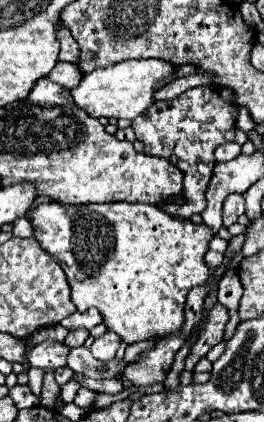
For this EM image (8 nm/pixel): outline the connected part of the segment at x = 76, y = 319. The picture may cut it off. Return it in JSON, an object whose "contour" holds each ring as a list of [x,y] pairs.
{"contour":[[[91,308],[87,312],[73,312],[61,324],[65,328],[69,328],[69,330],[73,330],[73,328],[87,328],[87,330],[91,330],[93,326],[97,326],[101,322],[103,322],[103,316],[99,314],[99,310],[97,308]]]}

